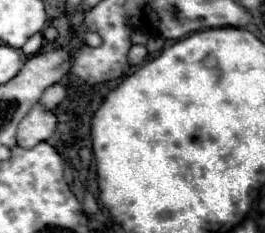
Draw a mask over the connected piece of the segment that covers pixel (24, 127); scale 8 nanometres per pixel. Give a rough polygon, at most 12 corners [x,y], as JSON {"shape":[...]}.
{"shape":[[36,104],[18,124],[18,146],[34,148],[56,130],[54,112]]}

